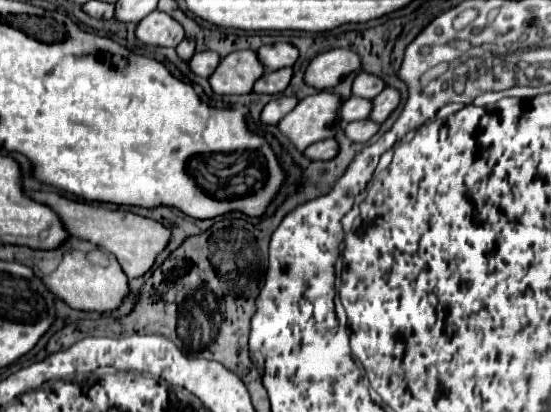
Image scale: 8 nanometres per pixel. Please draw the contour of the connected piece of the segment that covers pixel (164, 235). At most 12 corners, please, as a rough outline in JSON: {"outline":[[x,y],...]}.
{"outline":[[29,193],[77,237],[117,255],[143,277],[171,229],[131,211]]}

